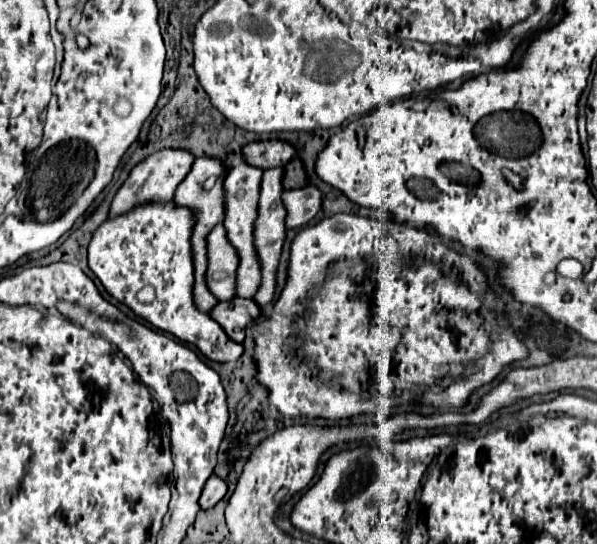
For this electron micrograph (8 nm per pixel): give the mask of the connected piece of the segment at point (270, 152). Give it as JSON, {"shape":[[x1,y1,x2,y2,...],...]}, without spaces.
{"shape":[[277,139,247,143,241,151,243,151,245,161,259,169,285,167,291,161,291,157,295,155,295,149,289,143,283,143]]}

